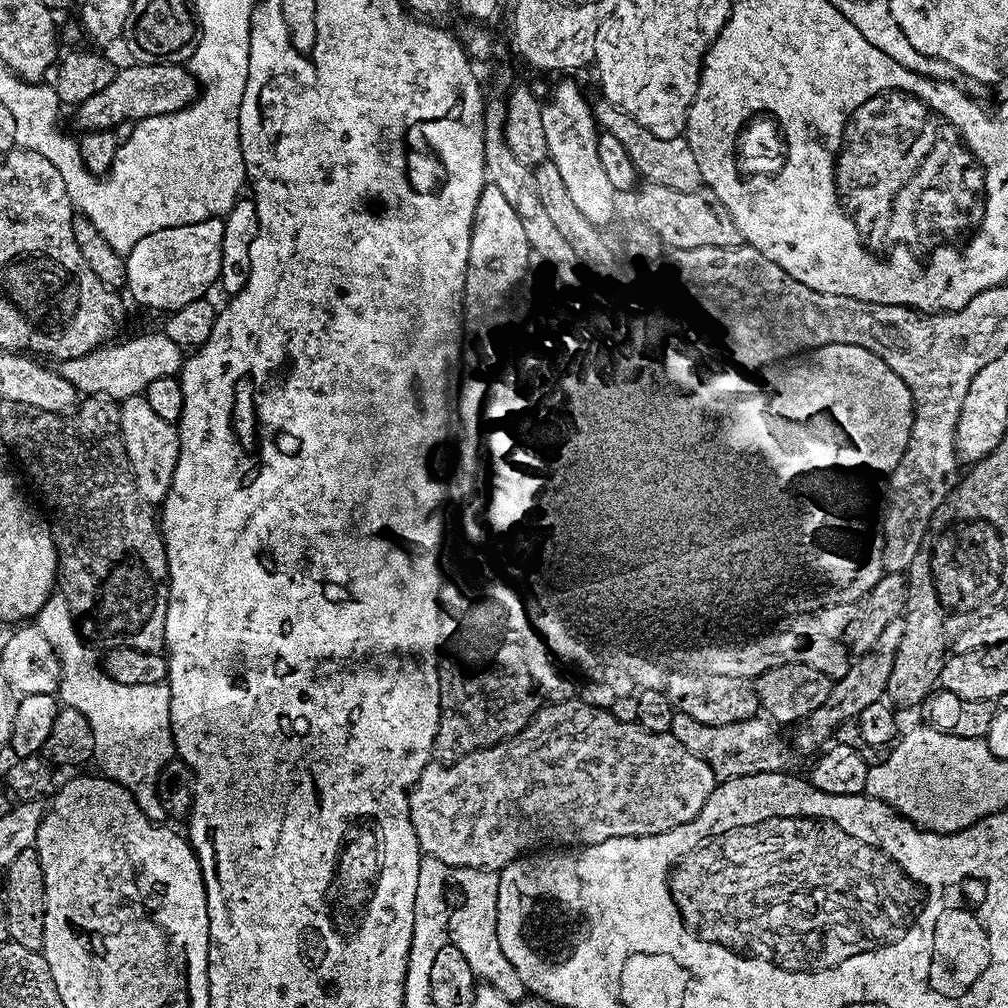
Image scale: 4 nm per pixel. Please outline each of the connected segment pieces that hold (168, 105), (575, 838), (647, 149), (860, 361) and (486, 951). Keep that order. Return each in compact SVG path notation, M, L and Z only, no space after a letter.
M148 62L121 67L112 82L75 107L74 122L80 132L112 130L120 122L139 122L146 117L164 116L183 107L180 104L180 72L186 66L174 62Z
M569 698L564 703L549 703L544 707L541 707L533 720L512 739L503 740L501 744L495 744L492 748L478 750L447 766L439 762L429 762L424 767L422 774L416 780L416 785L408 793L408 817L414 826L420 851L424 856L438 858L438 862L446 862L446 866L453 870L489 868L492 874L496 874L501 868L519 860L522 854L531 853L541 846L587 846L601 844L612 838L664 834L690 823L704 809L704 803L718 787L718 777L712 773L711 766L694 754L690 754L690 750L686 750L686 746L682 746L682 742L678 742L667 731L649 730L636 722L623 724L612 716L611 711L594 711L578 698Z
M597 99L594 113L597 125L603 131L614 134L622 146L626 146L626 154L630 154L636 163L636 171L645 181L670 186L675 190L694 191L704 184L702 174L698 170L698 158L694 158L694 150L690 150L687 139L683 135L674 138L658 138L658 134L650 134L650 130L642 128L638 121L623 109L617 108L610 101Z
M826 345L805 352L799 358L771 364L763 369L762 377L772 382L772 394L770 395L772 400L768 400L768 404L772 404L772 408L776 408L776 412L784 412L784 416L812 416L812 412L832 412L832 416L836 416L836 420L840 420L840 432L844 432L844 444L840 444L840 448L836 448L836 452L832 452L832 456L828 456L828 464L844 464L844 468L836 468L836 476L848 476L848 472L852 472L852 476L873 476L874 478L880 478L883 472L886 472L885 474L892 474L901 467L902 461L905 459L908 451L908 441L912 438L914 403L906 382L886 362L882 362L880 356L876 356L875 353L858 345Z
M490 882L485 888L476 888L469 898L468 904L460 908L460 917L455 917L448 930L448 939L456 944L462 952L463 958L469 963L470 970L483 983L494 986L507 1000L519 1002L526 996L526 989L522 978L518 978L518 970L510 966L510 958L502 954L502 946L498 942L496 929L496 884Z

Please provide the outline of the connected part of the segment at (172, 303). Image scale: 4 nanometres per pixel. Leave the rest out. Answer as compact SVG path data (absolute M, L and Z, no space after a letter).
M220 218L146 234L146 238L126 254L126 291L138 303L148 308L161 308L164 314L187 309L192 306L188 304L194 303L211 284L219 281L223 237L224 221Z

